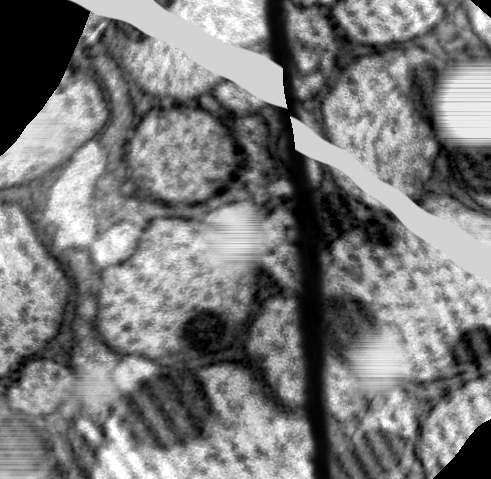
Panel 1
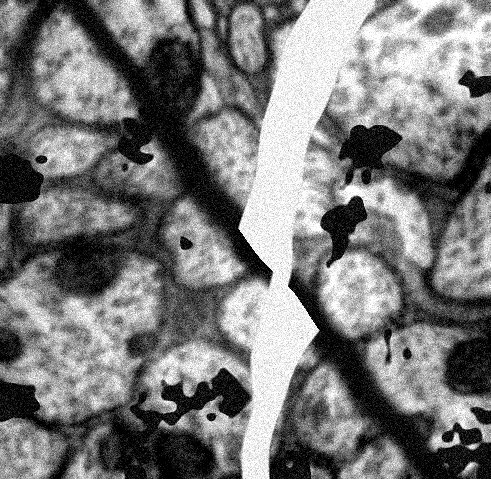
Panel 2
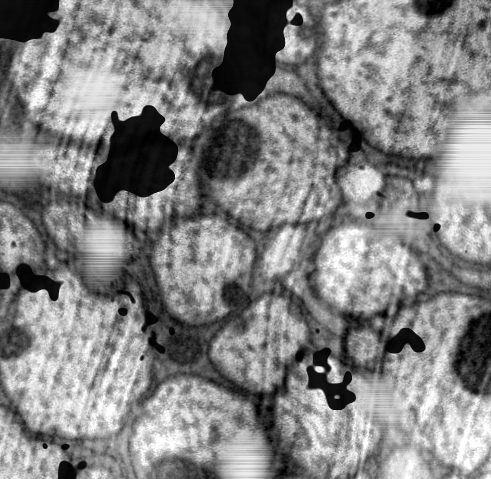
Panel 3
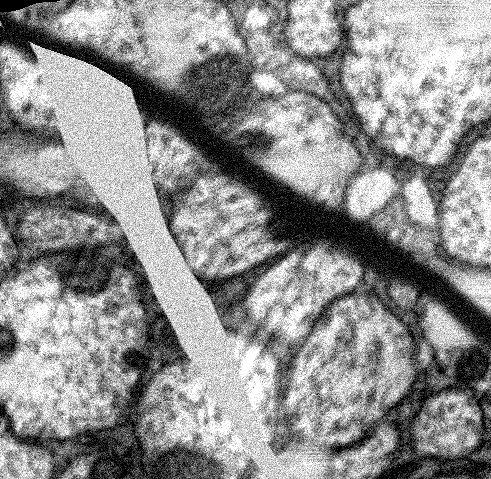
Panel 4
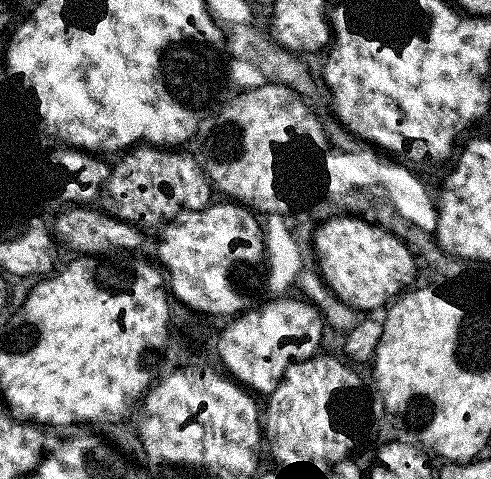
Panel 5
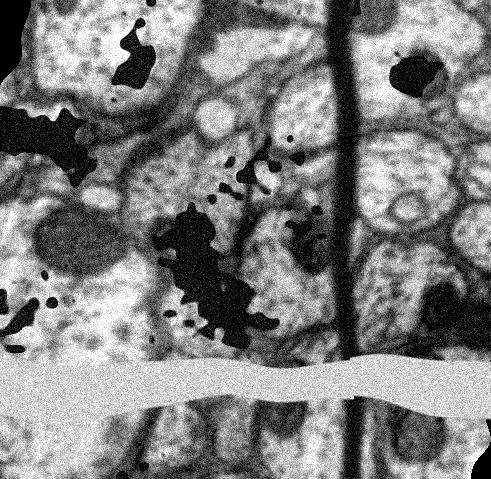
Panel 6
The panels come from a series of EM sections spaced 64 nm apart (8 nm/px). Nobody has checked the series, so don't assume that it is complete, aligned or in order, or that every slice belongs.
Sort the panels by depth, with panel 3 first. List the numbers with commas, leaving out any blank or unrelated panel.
3, 4, 5, 2, 1, 6

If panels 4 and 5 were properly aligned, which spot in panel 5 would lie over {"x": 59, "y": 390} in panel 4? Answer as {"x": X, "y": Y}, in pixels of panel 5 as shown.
{"x": 67, "y": 381}

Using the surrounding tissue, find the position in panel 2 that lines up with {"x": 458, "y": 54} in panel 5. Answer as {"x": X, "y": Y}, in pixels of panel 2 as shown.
{"x": 481, "y": 44}

